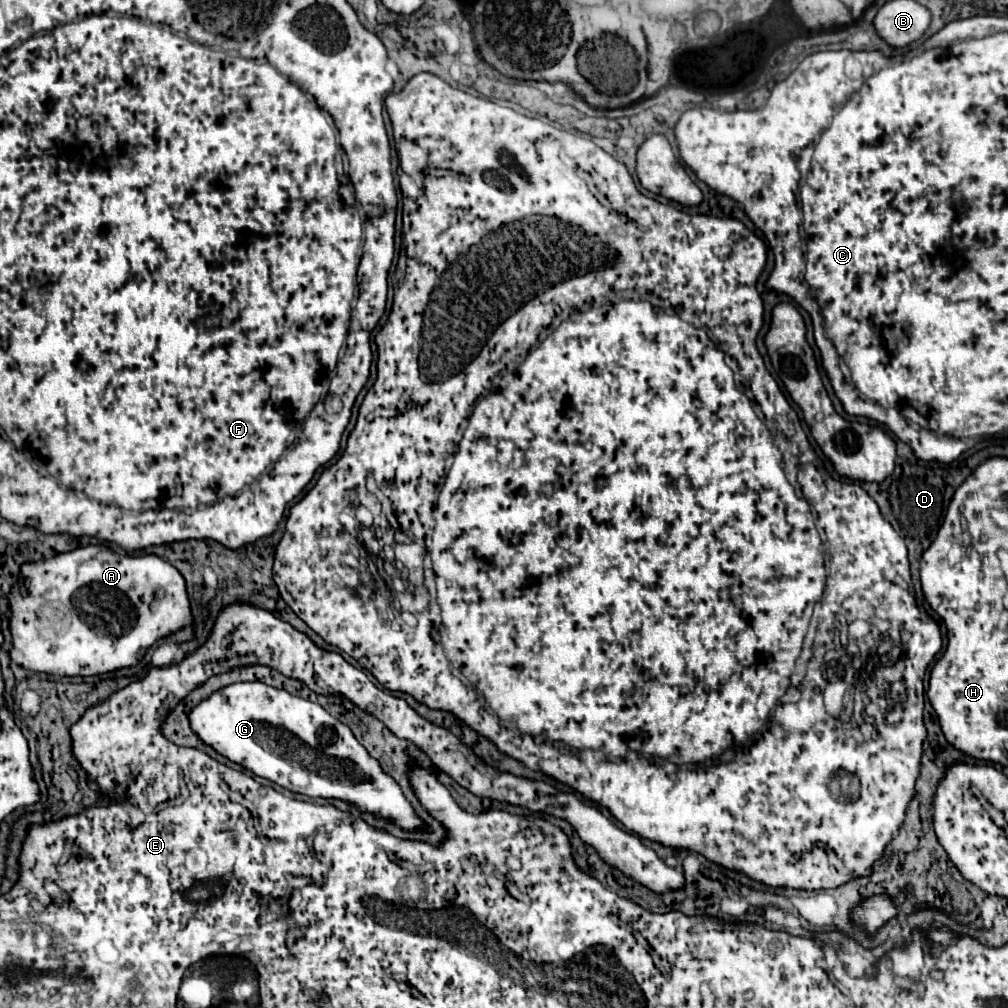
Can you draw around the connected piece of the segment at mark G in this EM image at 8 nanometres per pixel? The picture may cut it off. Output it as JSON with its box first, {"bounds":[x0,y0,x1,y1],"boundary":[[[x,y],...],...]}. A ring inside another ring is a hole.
{"bounds":[189,682,427,830],"boundary":[[[239,682],[213,692],[211,698],[197,704],[189,714],[189,722],[193,732],[219,754],[291,792],[309,798],[343,800],[359,812],[391,820],[403,830],[427,828],[399,784],[383,772],[379,760],[359,744],[349,726],[311,700],[263,682]]]}

